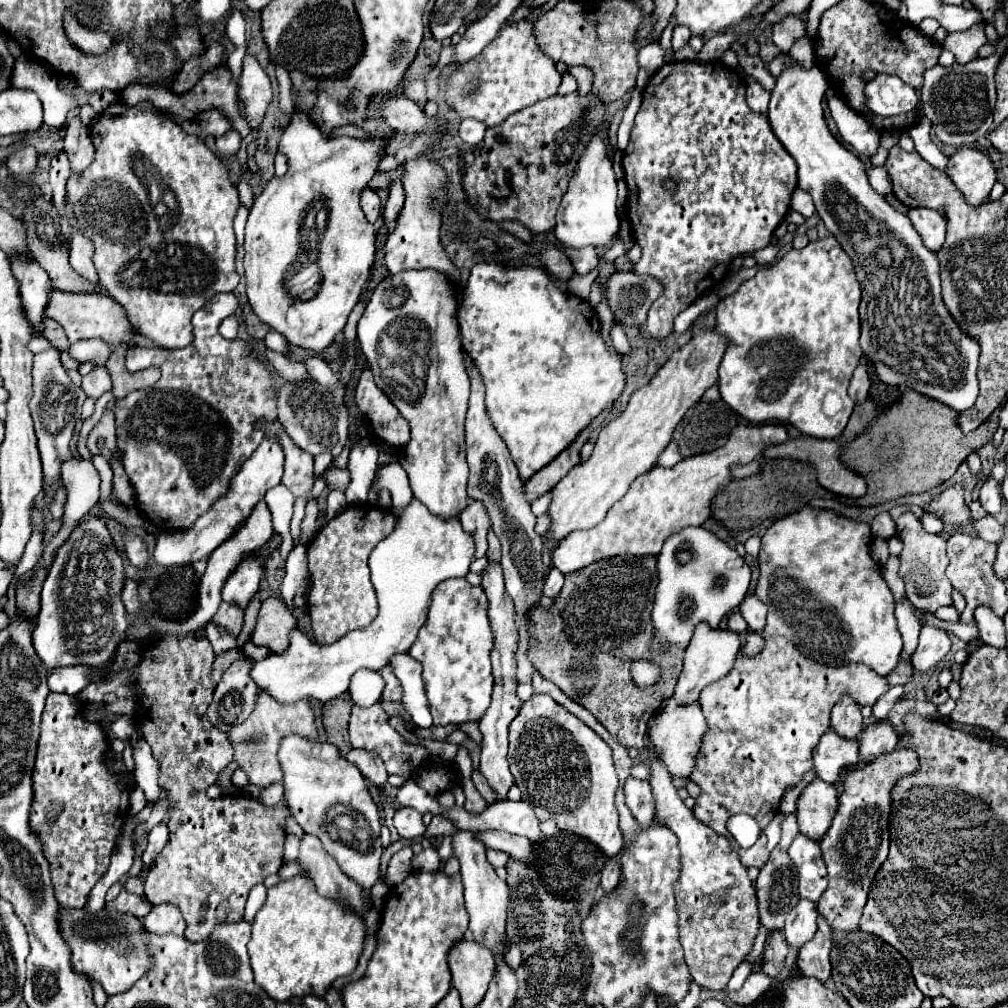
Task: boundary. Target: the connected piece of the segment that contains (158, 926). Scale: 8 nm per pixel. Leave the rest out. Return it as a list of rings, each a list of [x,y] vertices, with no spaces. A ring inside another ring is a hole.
[[[171,903],[153,905],[149,915],[145,917],[145,927],[151,933],[171,933],[177,937],[183,937],[183,933],[185,933],[183,915]]]

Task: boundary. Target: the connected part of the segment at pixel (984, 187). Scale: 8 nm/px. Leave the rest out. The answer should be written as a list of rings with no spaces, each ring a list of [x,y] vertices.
[[[961,147],[949,157],[945,175],[955,183],[965,201],[971,207],[979,207],[987,201],[993,183],[997,181],[993,163],[977,149]]]

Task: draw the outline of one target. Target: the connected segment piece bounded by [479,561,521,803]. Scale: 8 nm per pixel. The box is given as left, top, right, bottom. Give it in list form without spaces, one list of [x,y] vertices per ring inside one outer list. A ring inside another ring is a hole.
[[[487,561],[485,569],[481,571],[481,587],[489,599],[489,627],[493,631],[493,649],[491,649],[491,663],[493,663],[493,699],[487,707],[487,713],[479,721],[479,729],[483,733],[483,745],[481,745],[481,773],[489,781],[491,789],[495,791],[495,801],[507,799],[507,791],[513,785],[513,775],[509,771],[507,763],[507,729],[509,723],[517,717],[521,699],[517,699],[517,677],[515,677],[515,649],[517,649],[517,625],[515,625],[515,607],[511,597],[505,593],[503,585],[503,571],[501,565],[495,561]]]

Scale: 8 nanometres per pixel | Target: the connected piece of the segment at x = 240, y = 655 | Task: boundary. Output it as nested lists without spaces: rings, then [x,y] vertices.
[[[231,649],[231,651],[227,651],[227,653],[221,653],[221,655],[217,655],[217,659],[215,659],[215,663],[213,663],[213,681],[215,683],[219,683],[221,681],[221,677],[223,677],[223,673],[231,667],[231,663],[233,661],[239,661],[239,659],[245,659],[245,653],[243,651],[239,651],[239,649]]]

